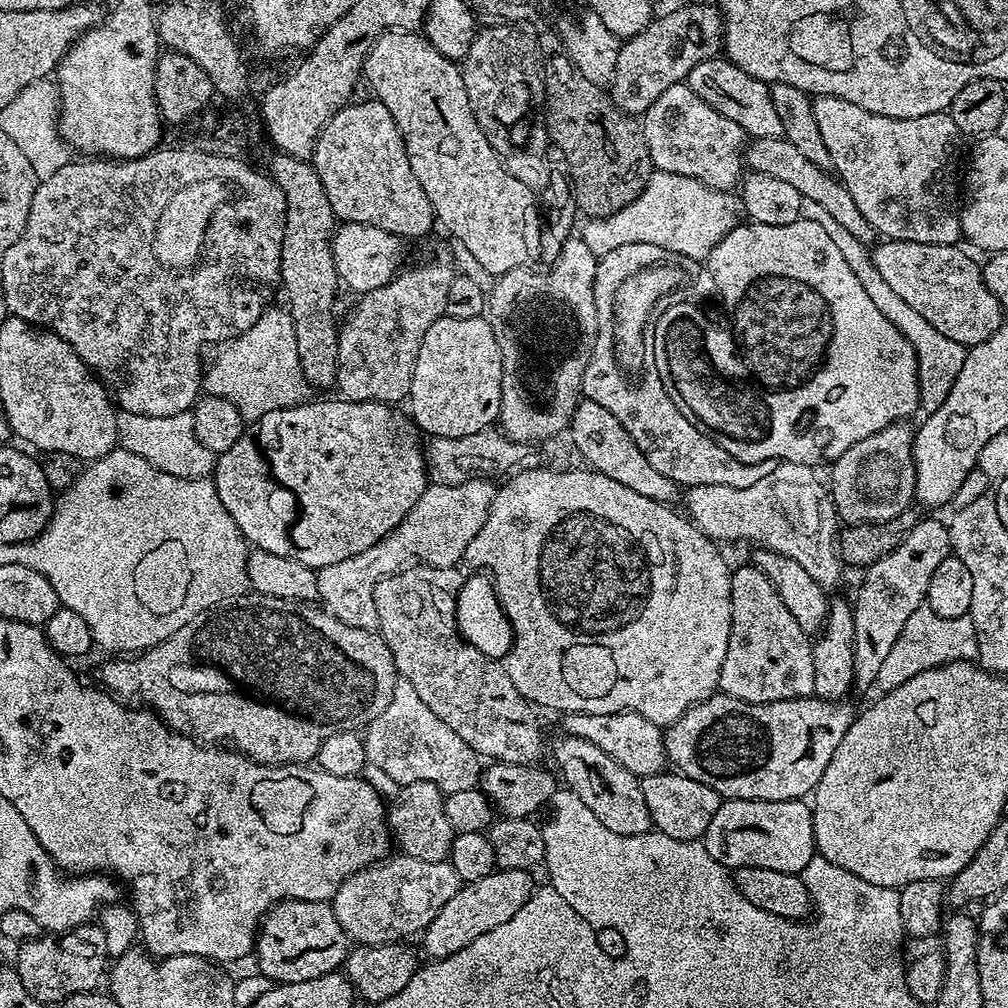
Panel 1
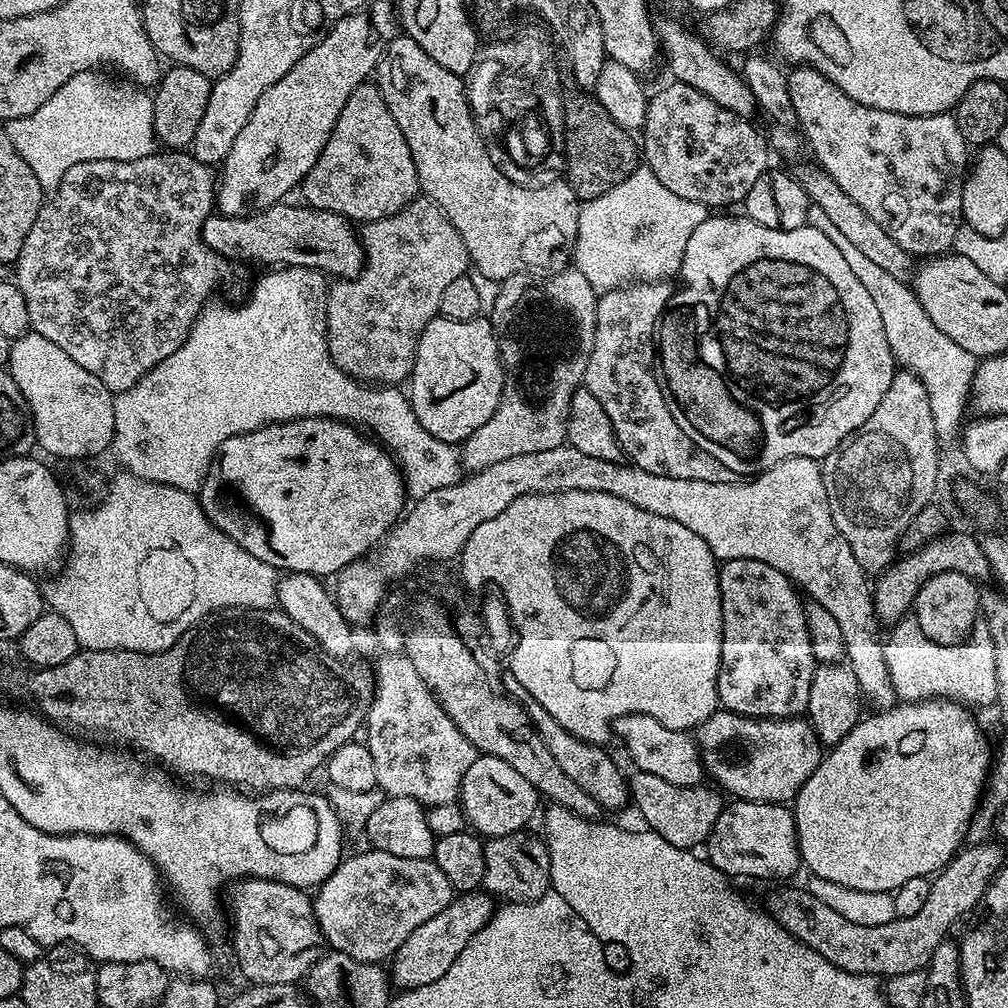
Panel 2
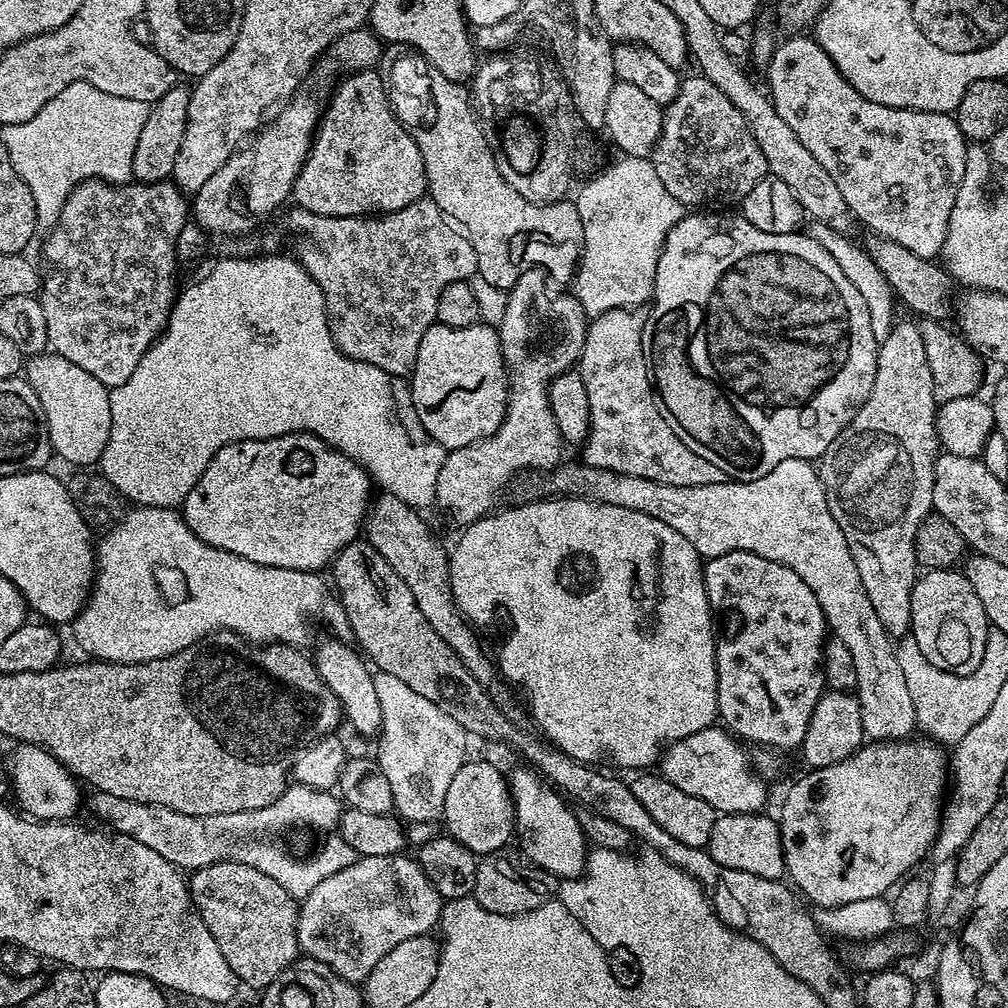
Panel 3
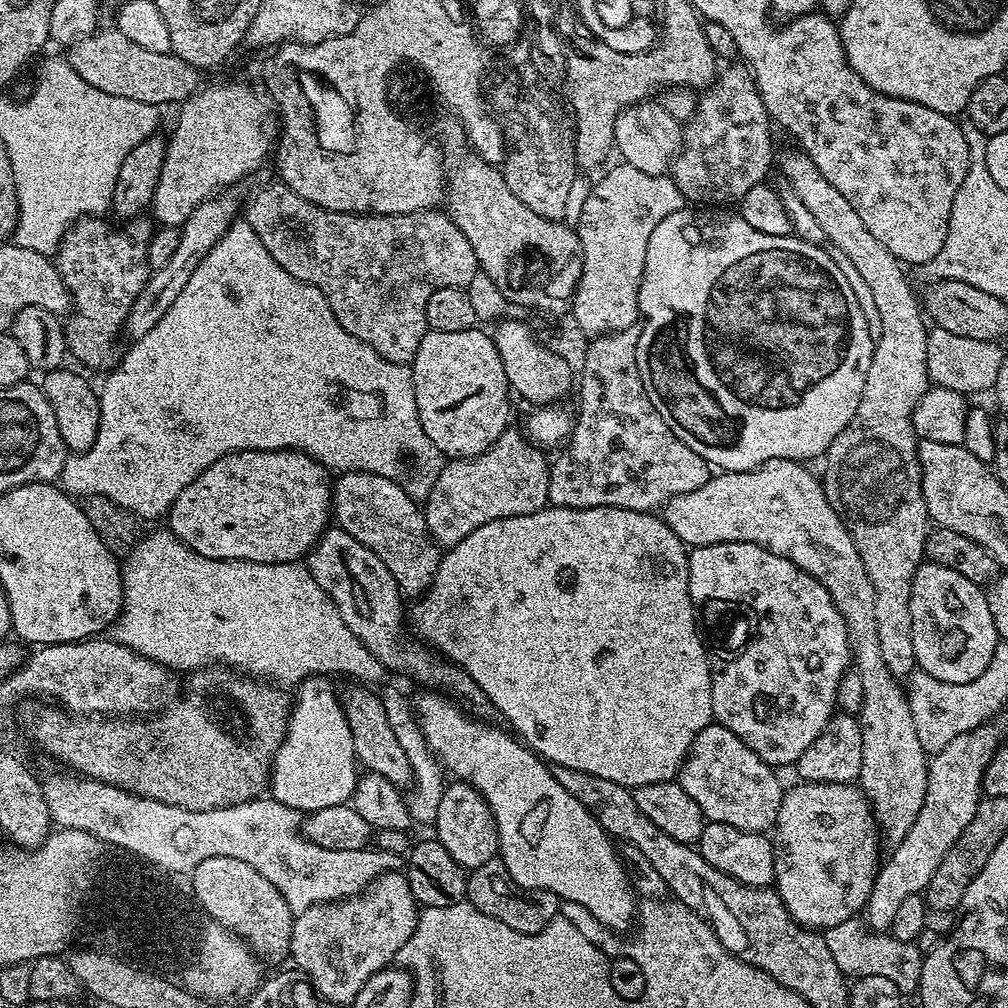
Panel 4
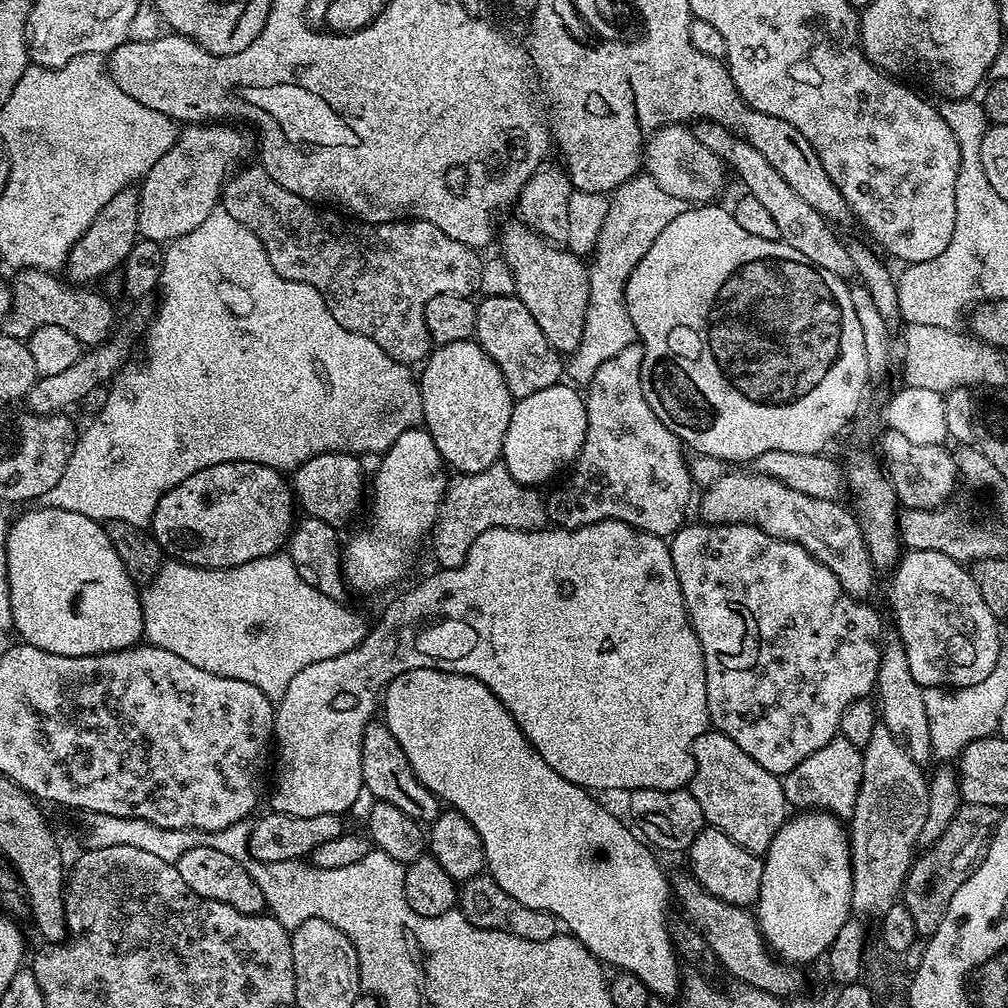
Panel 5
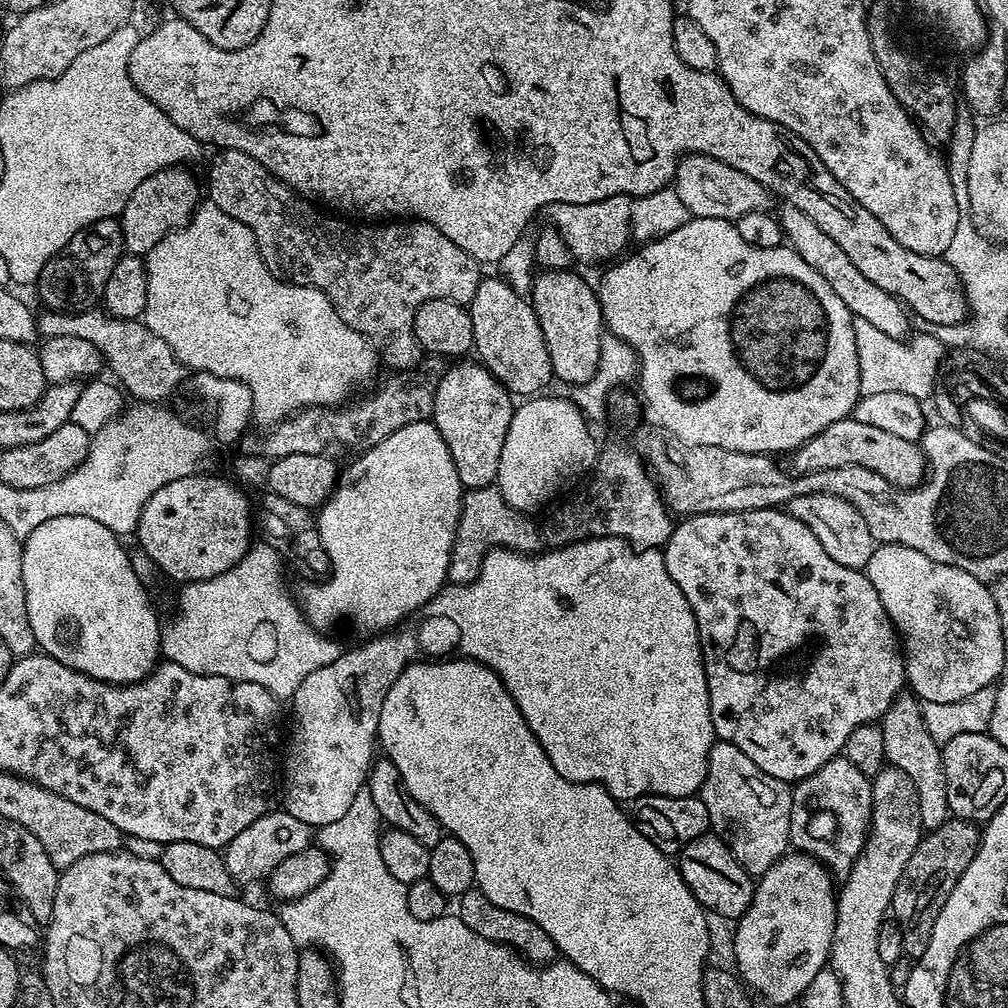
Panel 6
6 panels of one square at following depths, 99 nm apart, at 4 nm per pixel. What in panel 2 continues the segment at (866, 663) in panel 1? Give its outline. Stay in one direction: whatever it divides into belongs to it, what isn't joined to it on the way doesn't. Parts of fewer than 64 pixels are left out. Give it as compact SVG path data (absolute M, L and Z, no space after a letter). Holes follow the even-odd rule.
M949 530L929 544L921 544L909 556L901 555L892 561L889 568L875 577L872 588L872 606L876 611L877 621L895 622L909 615L910 609L916 603L918 590L929 578L939 572L957 572L966 574L970 579L983 582L989 579L990 571L986 554L983 553L981 541L972 537L968 532ZM904 556L904 557L903 557Z

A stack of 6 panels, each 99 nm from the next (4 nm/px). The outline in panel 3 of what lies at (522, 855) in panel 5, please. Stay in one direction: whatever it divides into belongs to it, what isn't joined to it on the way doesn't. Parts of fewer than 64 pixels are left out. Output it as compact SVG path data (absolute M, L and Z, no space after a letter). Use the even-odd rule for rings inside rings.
M520 766L516 773L511 773L510 787L512 801L516 807L514 832L518 840L520 836L519 851L537 868L546 870L552 876L557 878L579 877L585 871L585 860L589 856L590 848L586 843L584 831L578 822L575 811L571 807L568 809L569 801L555 787L542 782L541 777L528 766Z

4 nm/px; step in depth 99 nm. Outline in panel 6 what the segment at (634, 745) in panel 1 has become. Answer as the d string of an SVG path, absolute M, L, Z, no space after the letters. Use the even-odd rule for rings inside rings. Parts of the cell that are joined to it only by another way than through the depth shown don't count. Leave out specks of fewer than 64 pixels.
M717 739L708 755L706 778L698 793L706 806L709 829L753 878L758 878L789 851L792 788L754 766L738 746Z

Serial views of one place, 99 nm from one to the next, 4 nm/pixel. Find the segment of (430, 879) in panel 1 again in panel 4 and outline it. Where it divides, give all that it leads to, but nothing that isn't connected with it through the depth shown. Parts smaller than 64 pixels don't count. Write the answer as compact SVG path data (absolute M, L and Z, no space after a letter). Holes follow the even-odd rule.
M403 871L384 872L363 892L343 900L311 904L292 922L290 960L329 1005L351 1005L374 973L389 967L416 929L418 905Z

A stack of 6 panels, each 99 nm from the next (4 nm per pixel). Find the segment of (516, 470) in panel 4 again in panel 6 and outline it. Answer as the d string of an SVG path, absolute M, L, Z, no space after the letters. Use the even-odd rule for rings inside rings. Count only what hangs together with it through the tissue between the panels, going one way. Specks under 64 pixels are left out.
M470 488L465 491L460 502L460 521L456 527L456 541L452 544L450 566L448 567L448 584L468 584L480 571L484 555L493 548L509 548L512 552L535 554L542 548L542 528L532 521L533 517L510 507L506 498L502 498L500 489Z

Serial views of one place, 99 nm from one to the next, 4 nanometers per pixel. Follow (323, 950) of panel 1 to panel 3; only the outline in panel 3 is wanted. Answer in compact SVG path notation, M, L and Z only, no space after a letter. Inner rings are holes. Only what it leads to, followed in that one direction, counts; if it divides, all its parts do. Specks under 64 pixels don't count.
M223 860L195 869L190 876L190 891L196 911L200 913L202 922L206 922L206 930L214 934L214 942L218 942L218 950L222 950L222 958L230 962L230 970L234 970L241 985L249 984L252 988L263 990L301 955L298 942L300 909L297 897L286 894L286 890L282 890L282 886L274 882L274 878L262 874L262 870L249 864Z

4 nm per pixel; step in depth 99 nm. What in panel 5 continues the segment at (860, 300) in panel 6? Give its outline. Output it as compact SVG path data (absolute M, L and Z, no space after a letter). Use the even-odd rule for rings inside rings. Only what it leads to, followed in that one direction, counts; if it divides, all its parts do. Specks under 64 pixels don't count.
M698 118L691 123L692 133L698 142L702 143L711 153L720 157L720 160L732 171L736 170L737 176L746 186L745 191L758 202L771 215L777 223L780 240L791 246L798 253L806 257L811 264L818 265L824 272L834 273L843 280L848 280L855 275L856 267L845 241L841 241L832 230L833 225L822 214L814 210L814 206L805 202L790 186L782 174L770 165L748 140L740 138L737 134L729 131L720 123Z

